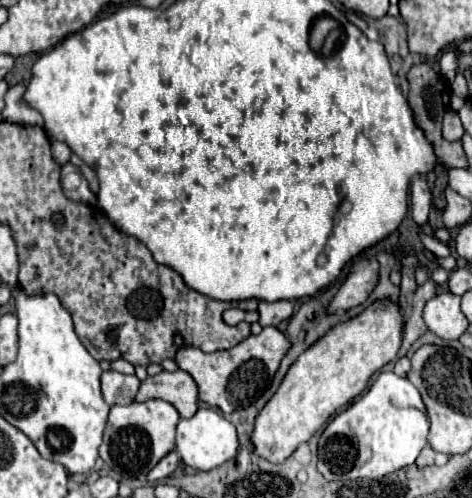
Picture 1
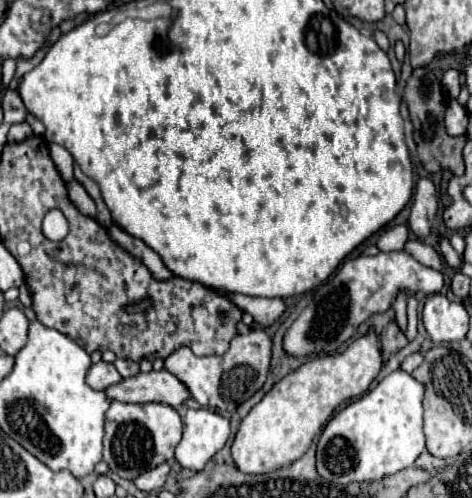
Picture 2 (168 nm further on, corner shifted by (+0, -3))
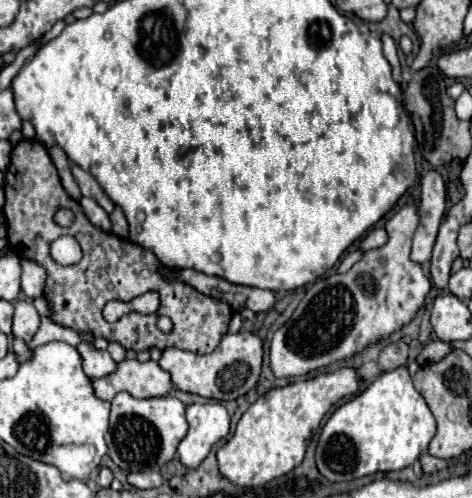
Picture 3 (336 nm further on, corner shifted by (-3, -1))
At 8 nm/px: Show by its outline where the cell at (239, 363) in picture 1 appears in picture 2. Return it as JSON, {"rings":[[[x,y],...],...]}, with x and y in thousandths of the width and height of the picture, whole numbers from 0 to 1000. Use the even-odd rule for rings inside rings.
{"rings":[[[540,661],[528,673],[502,673],[472,717],[417,717],[400,697],[383,697],[350,721],[350,741],[379,757],[405,785],[405,797],[430,817],[498,825],[515,805],[557,777],[570,749],[574,697],[574,677],[557,661]]]}

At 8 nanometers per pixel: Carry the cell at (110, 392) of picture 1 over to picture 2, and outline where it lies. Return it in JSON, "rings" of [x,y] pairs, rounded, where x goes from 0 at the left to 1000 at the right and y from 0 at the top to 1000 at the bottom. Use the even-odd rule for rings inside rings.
{"rings":[[[201,729],[201,733],[193,733],[193,741],[189,741],[189,749],[184,749],[184,769],[201,781],[201,785],[222,785],[222,781],[231,781],[235,773],[248,773],[248,769],[256,769],[256,753],[252,753],[252,745],[244,741],[244,733],[239,729]]]}

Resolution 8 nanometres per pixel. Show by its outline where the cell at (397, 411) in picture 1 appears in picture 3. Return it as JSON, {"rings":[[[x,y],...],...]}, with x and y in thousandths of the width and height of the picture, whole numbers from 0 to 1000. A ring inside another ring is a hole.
{"rings":[[[843,737],[797,757],[763,793],[703,829],[674,882],[669,934],[695,966],[746,966],[801,946],[843,946],[873,934],[907,902],[919,869],[919,833],[877,781],[864,741]]]}

